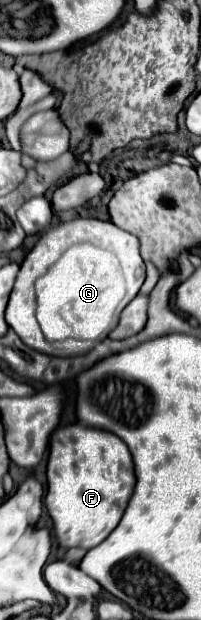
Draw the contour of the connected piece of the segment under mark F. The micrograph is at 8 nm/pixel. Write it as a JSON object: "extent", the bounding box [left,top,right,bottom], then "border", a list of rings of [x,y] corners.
{"extent":[44,423,136,549],"border":[[[72,423],[66,427],[60,427],[52,433],[50,439],[50,455],[48,455],[48,467],[46,467],[46,497],[44,505],[54,525],[54,537],[60,547],[82,547],[92,549],[98,543],[102,543],[110,531],[118,525],[130,497],[136,485],[134,477],[134,463],[128,447],[110,431],[84,427],[80,423]]]}

